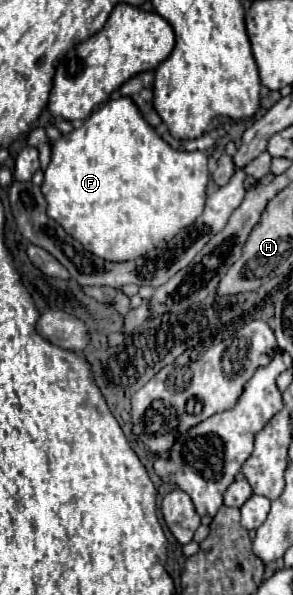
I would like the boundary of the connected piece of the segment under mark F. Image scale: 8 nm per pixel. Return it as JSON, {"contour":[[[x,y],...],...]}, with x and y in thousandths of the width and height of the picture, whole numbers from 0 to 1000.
{"contour":[[[437,161],[369,168],[287,208],[177,242],[177,266],[150,286],[143,326],[164,339],[164,363],[184,366],[246,400],[314,427],[423,440],[491,430],[546,410],[594,400],[628,380],[648,380],[689,356],[710,309],[710,266],[696,255],[621,255],[580,249],[532,218],[485,198],[478,185]]]}

